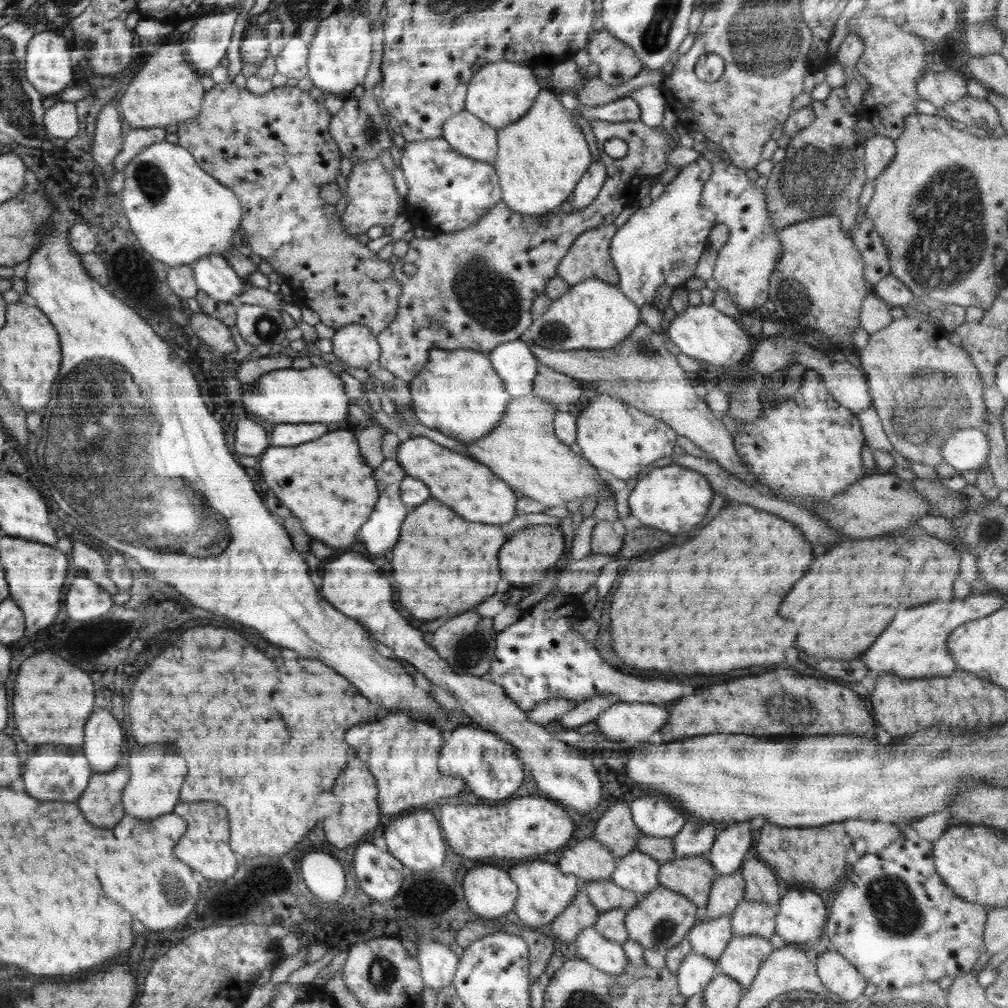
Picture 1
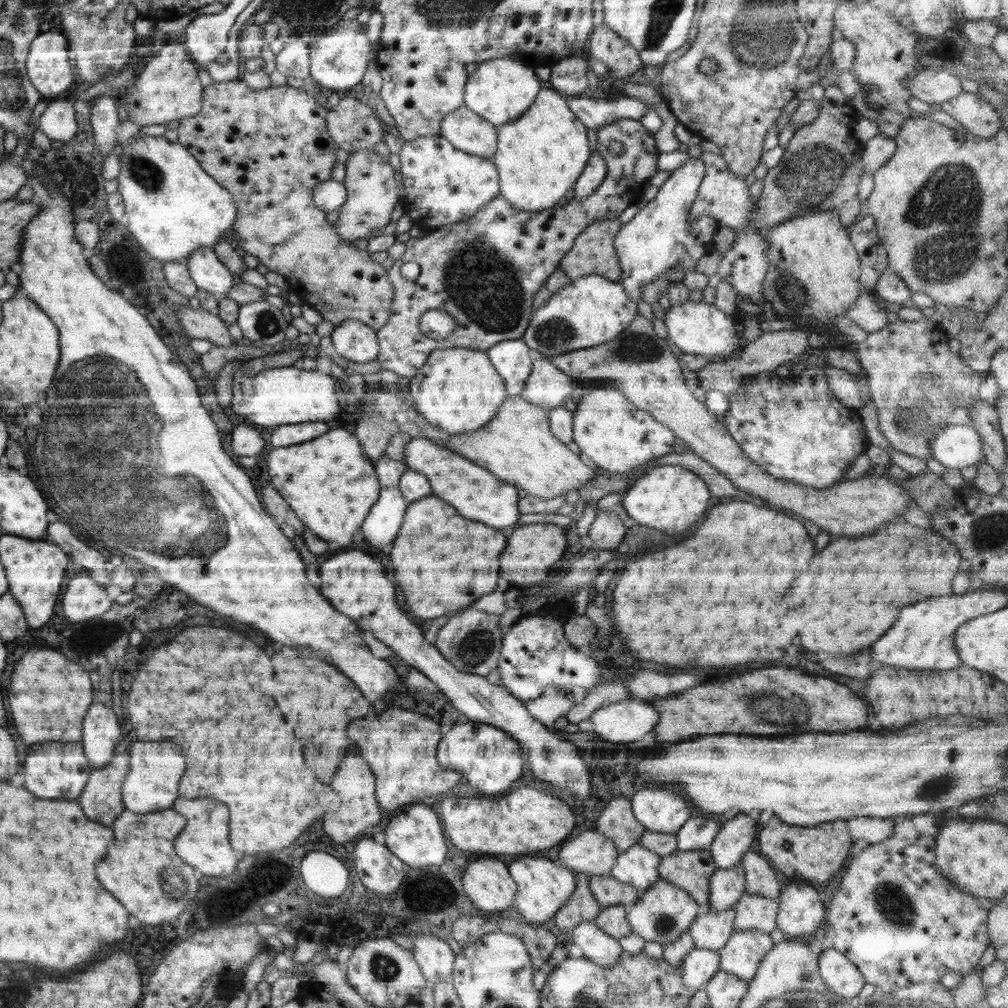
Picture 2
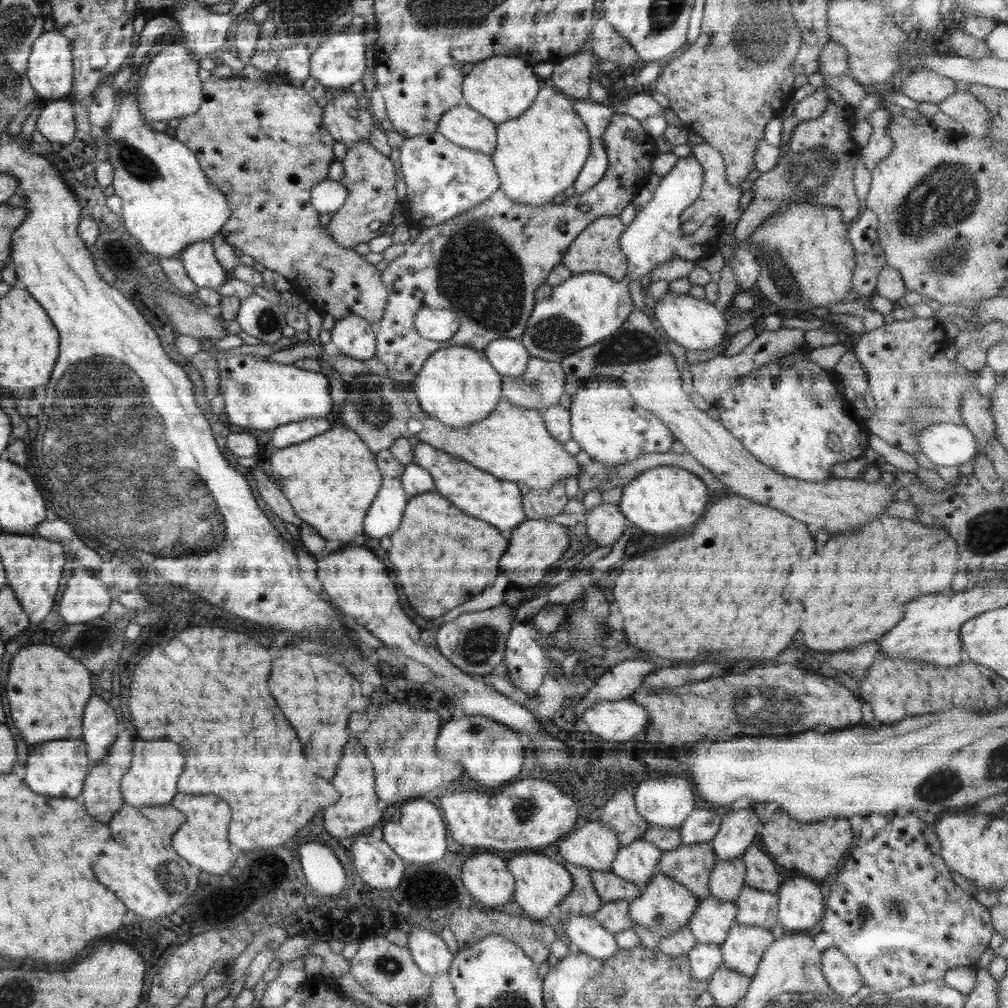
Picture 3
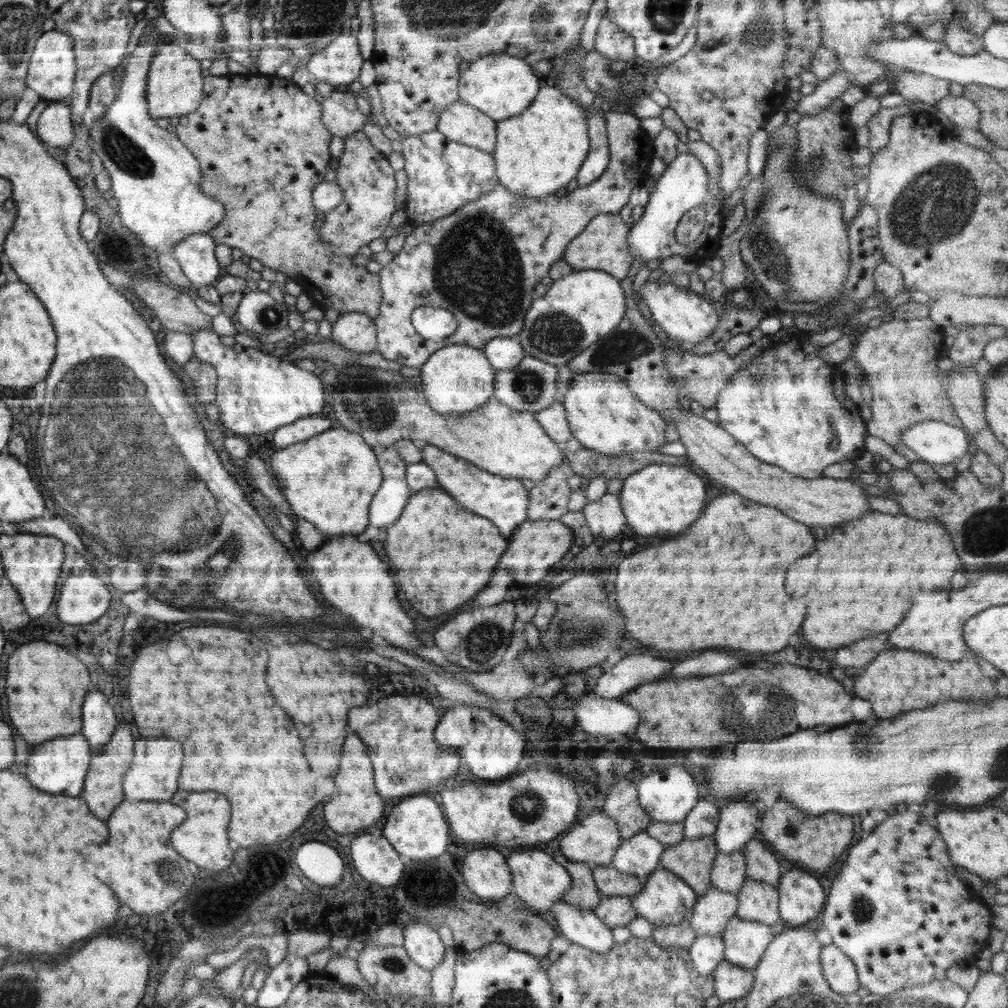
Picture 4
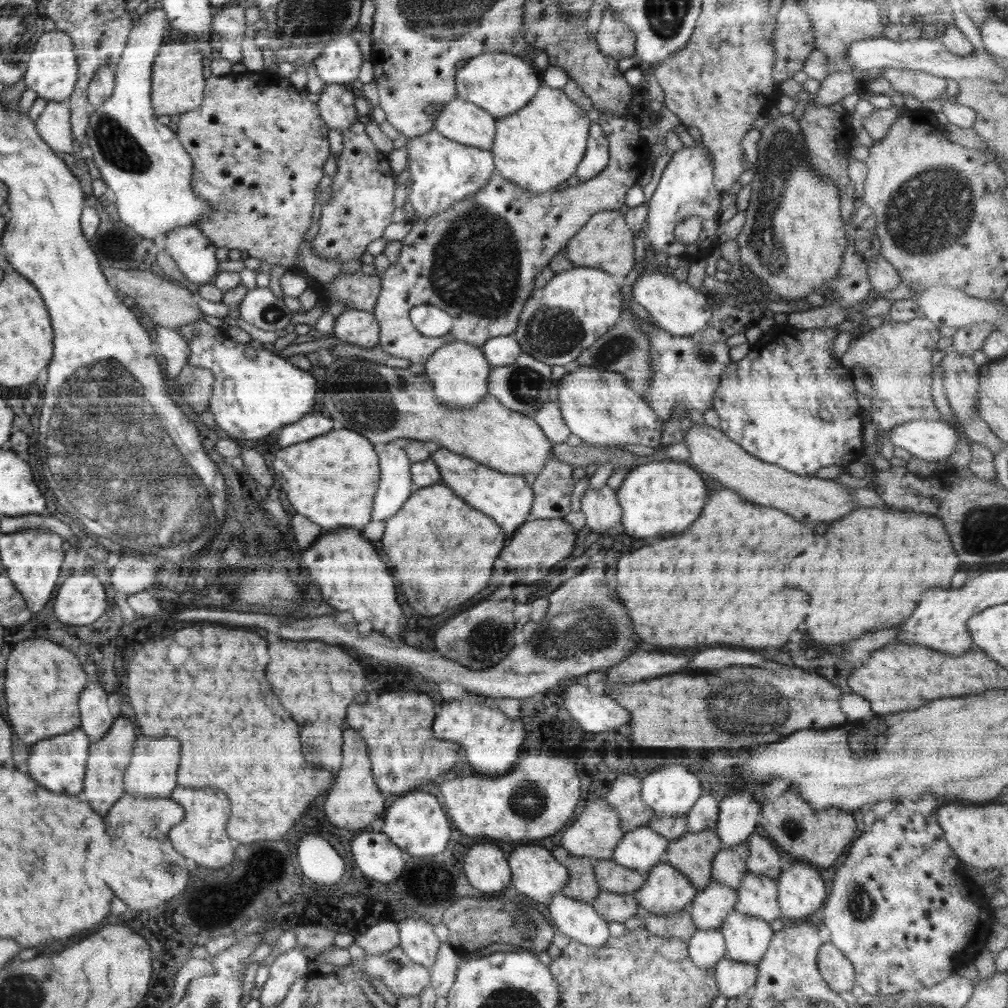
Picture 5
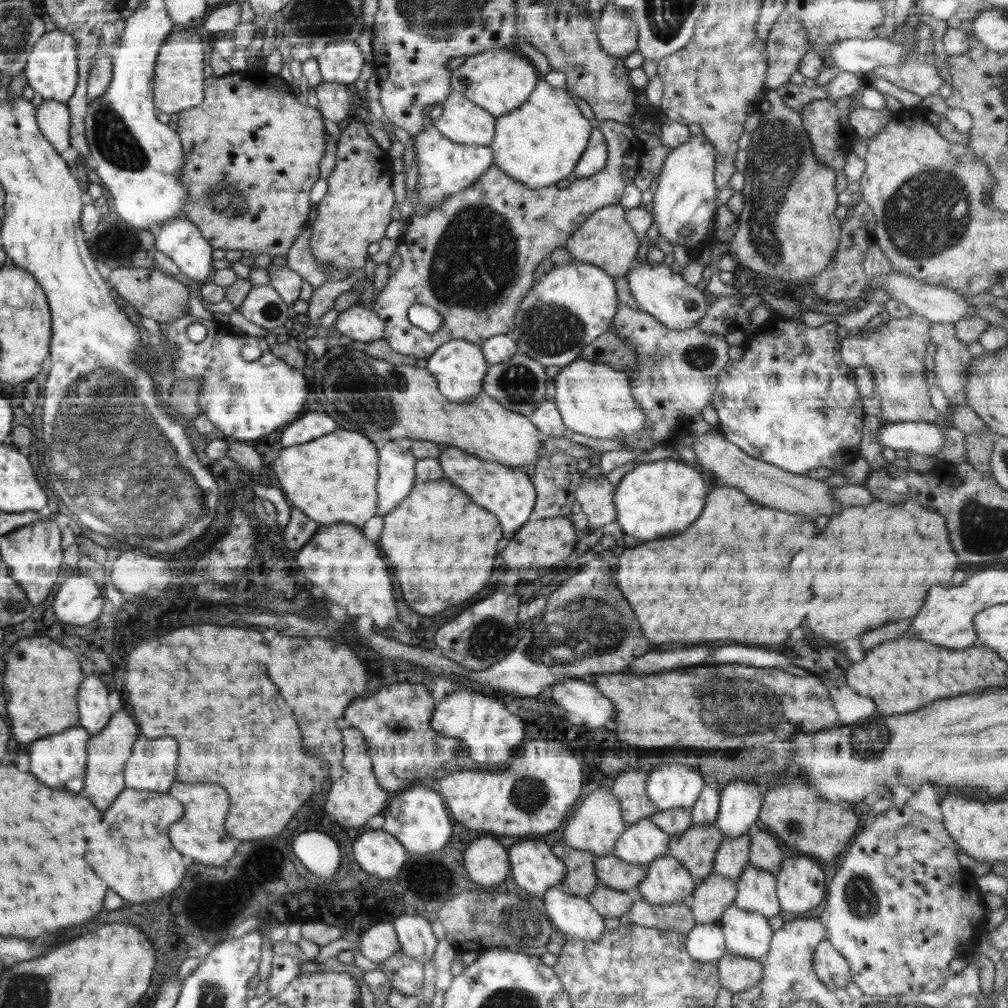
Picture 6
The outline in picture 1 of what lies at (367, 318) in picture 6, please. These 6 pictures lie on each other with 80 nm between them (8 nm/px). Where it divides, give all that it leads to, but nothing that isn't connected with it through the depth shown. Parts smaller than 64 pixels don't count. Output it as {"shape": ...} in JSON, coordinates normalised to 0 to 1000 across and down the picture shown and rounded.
{"shape":[[[349,320],[336,325],[328,335],[332,353],[353,366],[369,367],[374,364],[378,345],[365,324]]]}

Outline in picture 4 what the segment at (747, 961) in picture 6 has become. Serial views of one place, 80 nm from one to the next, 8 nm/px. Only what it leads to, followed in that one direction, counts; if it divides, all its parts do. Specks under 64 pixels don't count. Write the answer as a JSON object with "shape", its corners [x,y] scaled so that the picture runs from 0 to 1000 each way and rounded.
{"shape":[[[718,952],[705,966],[708,986],[718,996],[724,992],[740,989],[748,975],[748,963]]]}

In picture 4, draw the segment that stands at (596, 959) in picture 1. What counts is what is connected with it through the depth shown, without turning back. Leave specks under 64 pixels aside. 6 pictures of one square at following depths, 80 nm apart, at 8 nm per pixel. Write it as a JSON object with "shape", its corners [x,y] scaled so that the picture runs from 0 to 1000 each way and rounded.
{"shape":[[[557,893],[552,900],[555,924],[567,936],[577,938],[589,944],[598,945],[610,936],[607,923],[598,917],[586,903],[563,899]]]}

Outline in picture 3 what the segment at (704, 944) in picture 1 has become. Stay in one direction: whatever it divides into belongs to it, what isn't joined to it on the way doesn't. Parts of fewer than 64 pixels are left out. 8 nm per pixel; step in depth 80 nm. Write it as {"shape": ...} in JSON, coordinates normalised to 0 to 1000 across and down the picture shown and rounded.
{"shape":[[[703,888],[695,892],[682,920],[692,936],[715,938],[729,917],[731,901],[727,895],[714,895]]]}

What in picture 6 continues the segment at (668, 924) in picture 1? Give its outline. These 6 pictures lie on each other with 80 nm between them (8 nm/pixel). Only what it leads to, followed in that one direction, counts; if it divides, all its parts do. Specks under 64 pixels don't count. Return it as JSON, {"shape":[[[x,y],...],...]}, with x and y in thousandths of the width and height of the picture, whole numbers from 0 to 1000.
{"shape":[[[657,849],[642,860],[641,871],[629,885],[649,899],[665,899],[671,895],[682,896],[691,879],[675,854],[667,849]]]}

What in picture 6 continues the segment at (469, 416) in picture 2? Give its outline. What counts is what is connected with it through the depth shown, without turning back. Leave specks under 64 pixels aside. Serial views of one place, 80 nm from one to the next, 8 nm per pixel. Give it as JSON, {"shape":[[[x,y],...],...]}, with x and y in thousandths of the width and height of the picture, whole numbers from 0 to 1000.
{"shape":[[[450,336],[441,339],[434,345],[427,354],[424,355],[425,363],[423,367],[435,379],[435,389],[444,396],[453,397],[453,401],[462,397],[462,393],[472,393],[479,389],[479,377],[485,365],[484,358],[481,357],[477,342],[460,336]]]}

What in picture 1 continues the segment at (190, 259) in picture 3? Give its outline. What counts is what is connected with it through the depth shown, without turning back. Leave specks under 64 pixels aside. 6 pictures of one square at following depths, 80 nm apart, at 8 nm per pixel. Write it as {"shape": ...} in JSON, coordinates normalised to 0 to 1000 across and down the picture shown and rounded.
{"shape":[[[206,253],[190,262],[190,270],[197,288],[216,301],[233,302],[245,288],[245,276],[239,275],[220,253]]]}

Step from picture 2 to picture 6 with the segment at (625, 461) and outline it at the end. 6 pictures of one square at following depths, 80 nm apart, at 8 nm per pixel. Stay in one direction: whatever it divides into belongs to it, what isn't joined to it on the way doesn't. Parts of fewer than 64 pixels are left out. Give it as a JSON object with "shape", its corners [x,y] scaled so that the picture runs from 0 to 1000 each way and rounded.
{"shape":[[[574,354],[549,375],[552,383],[550,399],[556,408],[559,421],[566,428],[585,435],[637,436],[644,430],[641,426],[643,415],[627,394],[622,369],[607,363],[587,359]]]}

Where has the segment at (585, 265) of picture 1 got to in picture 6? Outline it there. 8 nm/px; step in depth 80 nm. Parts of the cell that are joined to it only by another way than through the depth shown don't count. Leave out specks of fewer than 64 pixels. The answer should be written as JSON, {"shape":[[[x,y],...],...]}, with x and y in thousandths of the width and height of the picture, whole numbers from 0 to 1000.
{"shape":[[[604,202],[590,208],[576,225],[563,235],[560,243],[571,259],[590,262],[608,275],[619,274],[629,262],[635,243],[629,228],[620,217],[621,207],[615,202]]]}

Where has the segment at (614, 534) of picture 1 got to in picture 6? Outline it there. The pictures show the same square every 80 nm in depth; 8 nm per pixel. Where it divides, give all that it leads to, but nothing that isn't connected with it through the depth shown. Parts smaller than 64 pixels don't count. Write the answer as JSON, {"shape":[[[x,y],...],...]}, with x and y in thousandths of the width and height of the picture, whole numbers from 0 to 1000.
{"shape":[[[599,473],[576,476],[571,483],[570,496],[581,509],[585,524],[598,523],[612,516],[609,490],[610,482]]]}

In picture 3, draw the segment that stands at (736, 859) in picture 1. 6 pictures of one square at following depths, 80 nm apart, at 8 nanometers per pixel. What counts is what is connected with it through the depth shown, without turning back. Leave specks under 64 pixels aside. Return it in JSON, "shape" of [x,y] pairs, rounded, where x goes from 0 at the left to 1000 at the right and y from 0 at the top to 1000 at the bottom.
{"shape":[[[726,802],[715,811],[713,824],[704,839],[711,853],[720,854],[736,850],[746,838],[754,819],[754,805],[748,802]]]}

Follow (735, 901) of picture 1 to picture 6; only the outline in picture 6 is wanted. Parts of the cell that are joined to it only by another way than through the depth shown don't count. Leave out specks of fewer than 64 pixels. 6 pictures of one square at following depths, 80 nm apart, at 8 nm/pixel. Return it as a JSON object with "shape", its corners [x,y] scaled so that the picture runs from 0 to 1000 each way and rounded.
{"shape":[[[745,825],[738,826],[732,831],[720,831],[708,851],[708,867],[714,867],[716,871],[724,871],[730,875],[738,861],[743,858],[745,843]]]}

